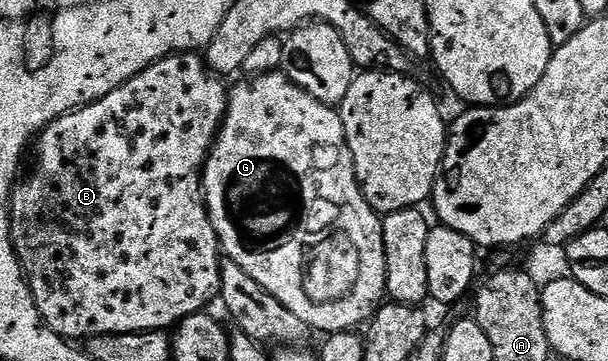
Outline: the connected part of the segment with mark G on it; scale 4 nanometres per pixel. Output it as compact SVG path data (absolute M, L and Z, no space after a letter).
M276 70L245 78L242 84L228 89L225 102L225 120L217 129L217 138L209 150L209 157L205 160L203 173L203 187L205 189L205 205L209 211L211 222L215 226L215 234L221 243L222 253L228 259L234 260L267 294L271 294L295 318L303 318L307 326L314 333L328 334L330 332L351 332L360 329L362 325L373 319L374 312L381 307L386 299L385 283L387 282L387 262L385 261L385 247L383 246L382 217L369 205L355 174L355 162L347 142L347 134L343 130L341 113L334 105L319 102L319 98L311 98L307 90L295 86L291 78Z

